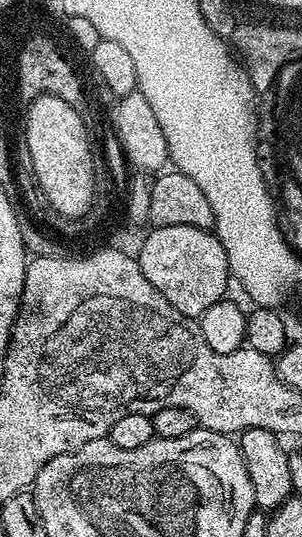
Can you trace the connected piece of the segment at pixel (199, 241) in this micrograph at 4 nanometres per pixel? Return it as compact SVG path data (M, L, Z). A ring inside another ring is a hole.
M163 226L153 228L150 233L135 259L147 282L151 282L179 314L199 318L207 306L215 306L215 302L226 299L231 273L229 259L217 235L208 228L195 226Z

